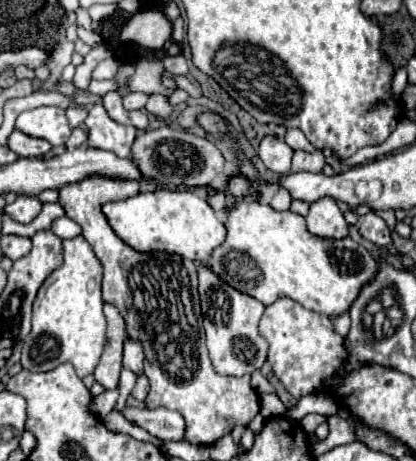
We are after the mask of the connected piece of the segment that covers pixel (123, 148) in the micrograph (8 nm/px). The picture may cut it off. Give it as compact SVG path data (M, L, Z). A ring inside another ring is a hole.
M101 104L89 108L85 126L89 130L89 140L87 140L89 146L99 150L111 150L123 158L131 154L137 130L133 126L123 126L113 122Z

